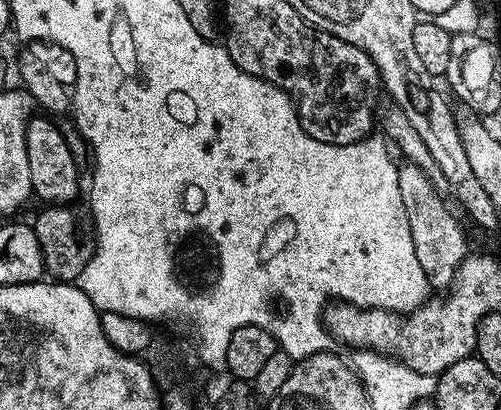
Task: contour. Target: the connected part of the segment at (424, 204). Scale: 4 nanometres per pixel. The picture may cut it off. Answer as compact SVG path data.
M404 164L399 167L398 192L402 195L402 208L406 208L406 220L410 220L410 236L414 244L414 253L418 255L418 266L422 268L422 272L426 272L426 280L433 291L447 291L458 268L470 253L468 242L464 239L464 230L460 227L461 219L451 214L445 195L440 194L434 188L429 176L426 176L423 170L417 166Z

